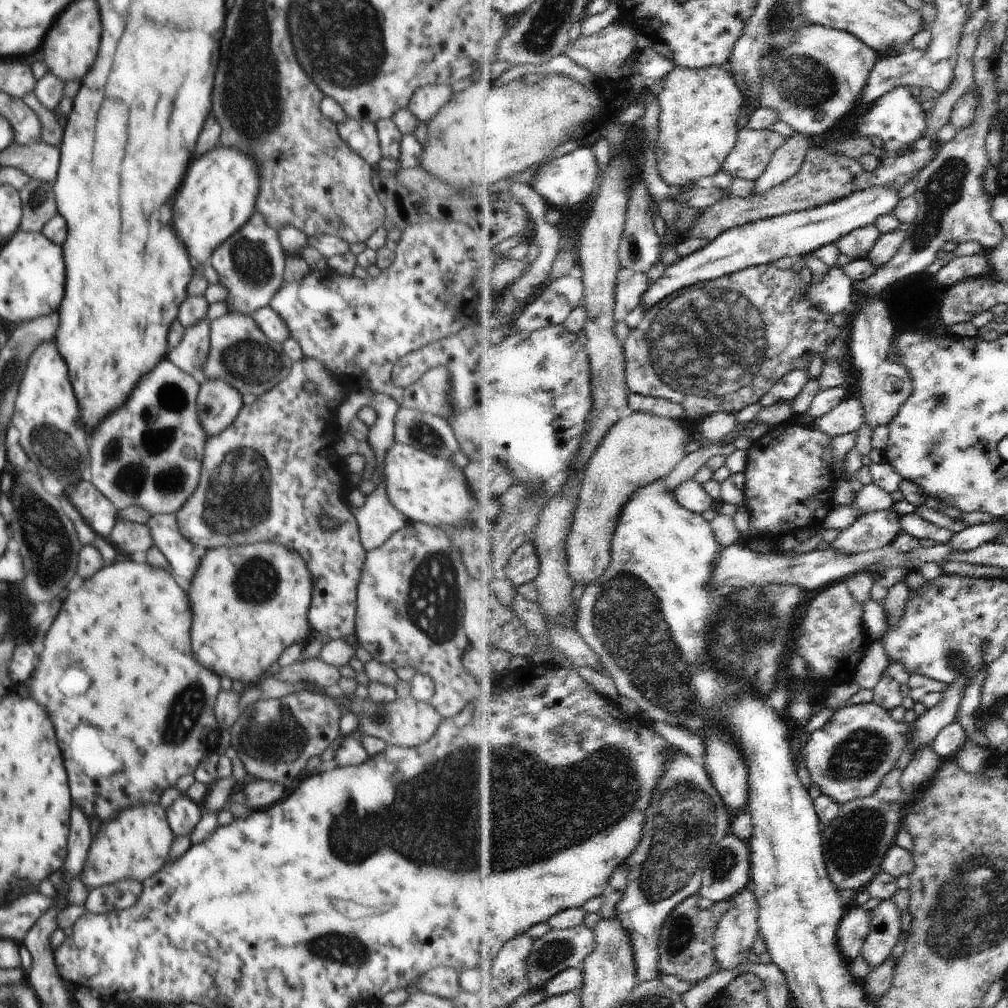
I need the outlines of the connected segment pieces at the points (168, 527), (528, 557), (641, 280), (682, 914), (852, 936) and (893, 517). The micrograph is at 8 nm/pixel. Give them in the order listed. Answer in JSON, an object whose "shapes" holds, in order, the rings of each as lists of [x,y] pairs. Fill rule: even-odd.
{"shapes":[[[[176,514],[152,515],[148,526],[153,544],[164,554],[172,572],[182,576],[184,586],[190,586],[201,560],[194,554],[194,546],[183,538]]],[[[528,542],[512,555],[506,569],[509,586],[519,589],[528,583],[534,582],[540,576],[542,560],[538,552],[537,542]]],[[[621,267],[617,280],[615,310],[617,322],[625,322],[628,316],[640,306],[642,298],[650,286],[646,272]]],[[[696,896],[683,901],[679,908],[668,918],[660,942],[660,970],[663,974],[672,974],[679,980],[698,984],[710,974],[714,974],[716,966],[717,933],[724,916],[732,910],[734,902],[726,900],[718,902],[710,908],[698,904],[703,896]]],[[[858,906],[847,914],[840,926],[840,946],[844,956],[852,963],[862,955],[868,937],[872,934],[872,911]]],[[[894,508],[872,511],[860,517],[854,526],[843,529],[831,547],[846,554],[880,550],[894,544],[899,533],[903,532],[902,518]]]]}

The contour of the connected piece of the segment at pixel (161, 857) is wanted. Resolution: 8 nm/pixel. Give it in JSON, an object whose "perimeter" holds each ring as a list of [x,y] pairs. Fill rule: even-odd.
{"perimeter":[[[138,803],[125,807],[110,821],[102,822],[98,834],[91,838],[80,880],[88,888],[108,885],[121,879],[142,883],[168,862],[173,840],[174,834],[168,825],[165,809],[158,803]]]}

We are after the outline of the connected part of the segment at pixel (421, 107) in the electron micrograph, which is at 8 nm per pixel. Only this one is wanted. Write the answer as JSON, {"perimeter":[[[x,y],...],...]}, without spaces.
{"perimeter":[[[432,84],[419,87],[409,99],[407,109],[418,120],[427,123],[445,106],[457,86]]]}

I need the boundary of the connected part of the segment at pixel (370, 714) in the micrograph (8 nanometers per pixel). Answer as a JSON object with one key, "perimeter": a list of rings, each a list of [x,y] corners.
{"perimeter":[[[410,695],[406,698],[396,698],[394,701],[385,704],[373,704],[366,700],[365,703],[352,706],[352,709],[358,712],[360,721],[358,729],[364,735],[383,740],[387,747],[415,748],[424,746],[436,733],[442,720],[429,702],[416,701]]]}

